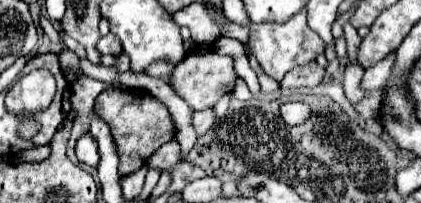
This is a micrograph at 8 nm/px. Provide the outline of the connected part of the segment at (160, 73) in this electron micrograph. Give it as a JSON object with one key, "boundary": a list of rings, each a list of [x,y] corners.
{"boundary":[[[156,62],[156,64],[152,64],[152,66],[150,66],[148,74],[150,74],[150,76],[156,76],[156,78],[168,78],[168,74],[170,74],[172,70],[174,70],[174,66],[172,66],[172,64],[168,66],[166,62],[162,62],[162,64],[160,64],[160,62]]]}

